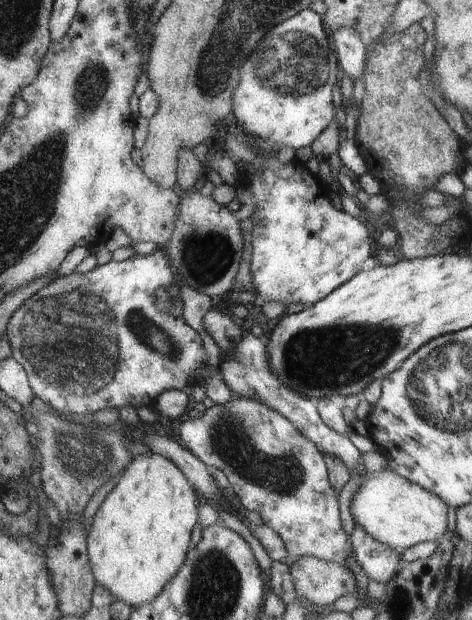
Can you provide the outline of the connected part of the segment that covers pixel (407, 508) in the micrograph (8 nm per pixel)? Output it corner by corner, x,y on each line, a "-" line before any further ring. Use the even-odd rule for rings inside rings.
389,464
385,466
381,472
367,472
365,470
365,476
357,488
357,492
353,494
351,498
351,516
353,520
357,522
357,526
363,526
367,530
369,536
373,536
375,540
403,552
405,548
413,546
413,544
419,544
419,542
433,542
433,538
441,536
445,532
445,518
451,518
451,516
445,516
447,508
445,508
445,500
441,500
439,496
435,496
433,492
421,488
419,484
415,482
409,482
405,476
401,476
397,472
397,466
395,464

